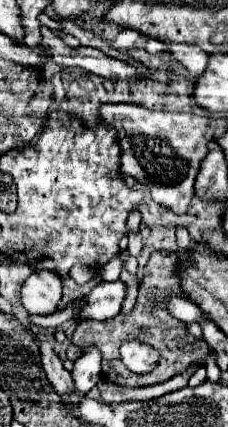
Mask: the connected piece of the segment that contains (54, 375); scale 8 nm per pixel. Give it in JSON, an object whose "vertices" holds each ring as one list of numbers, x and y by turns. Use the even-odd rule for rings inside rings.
{"vertices":[[41,343,41,363,43,369,51,381,51,385,55,387,55,391,67,399,73,393,73,379,71,379,71,371,67,371,59,359,59,355,53,351,51,343]]}

